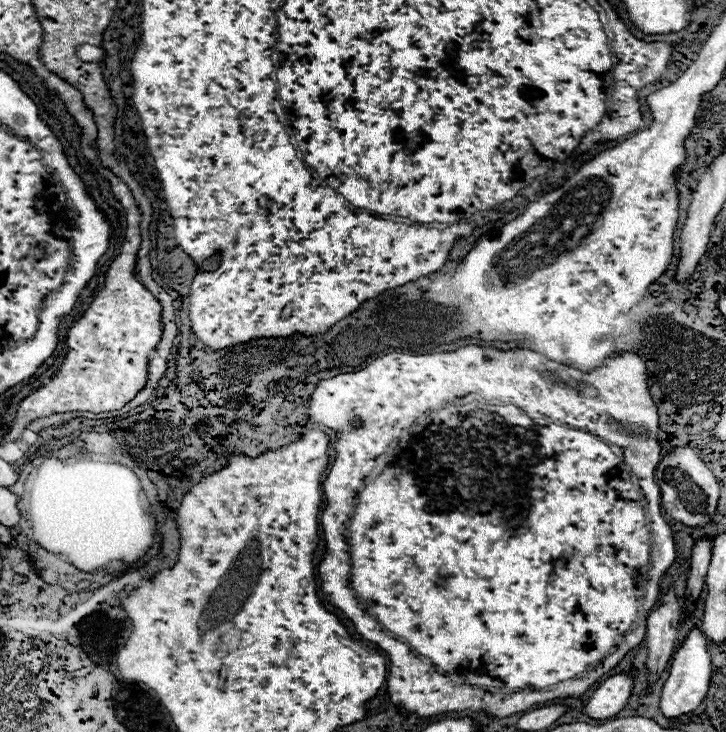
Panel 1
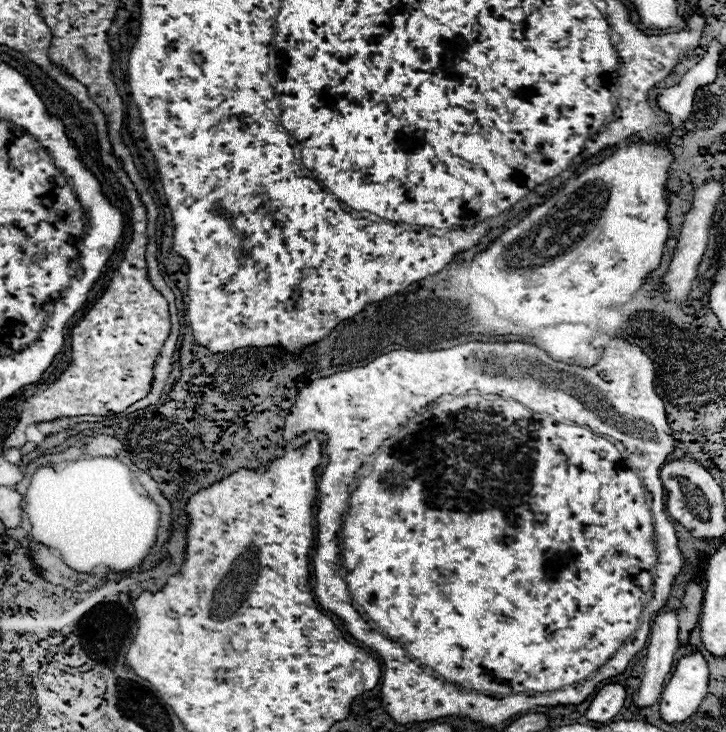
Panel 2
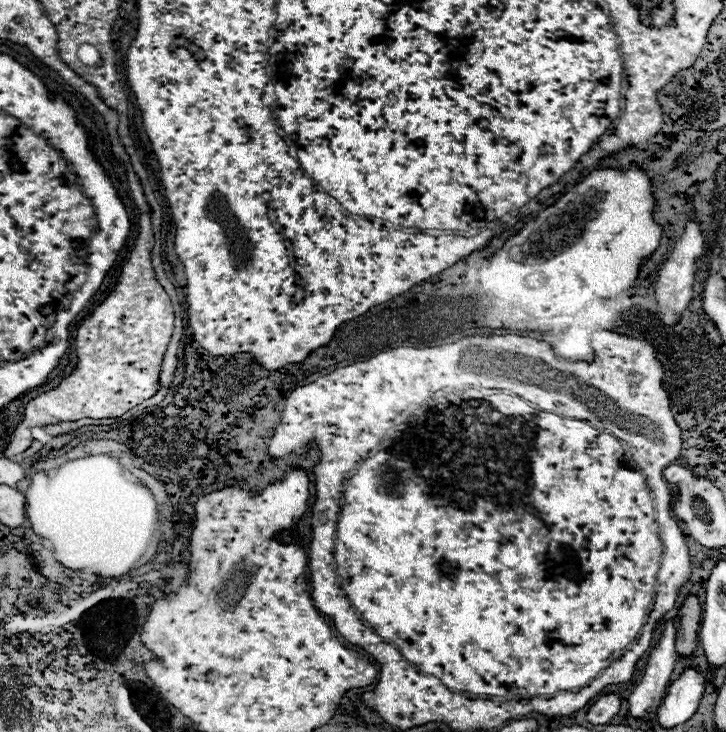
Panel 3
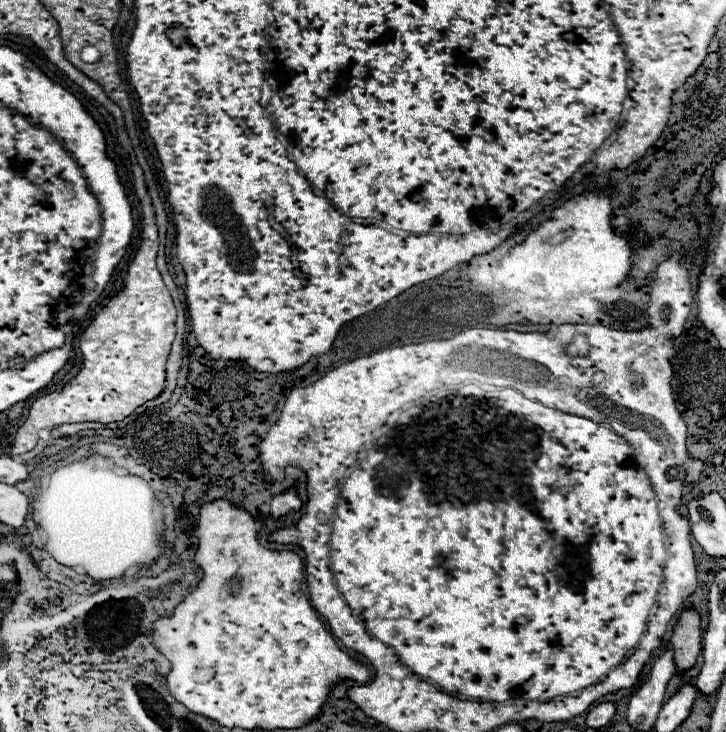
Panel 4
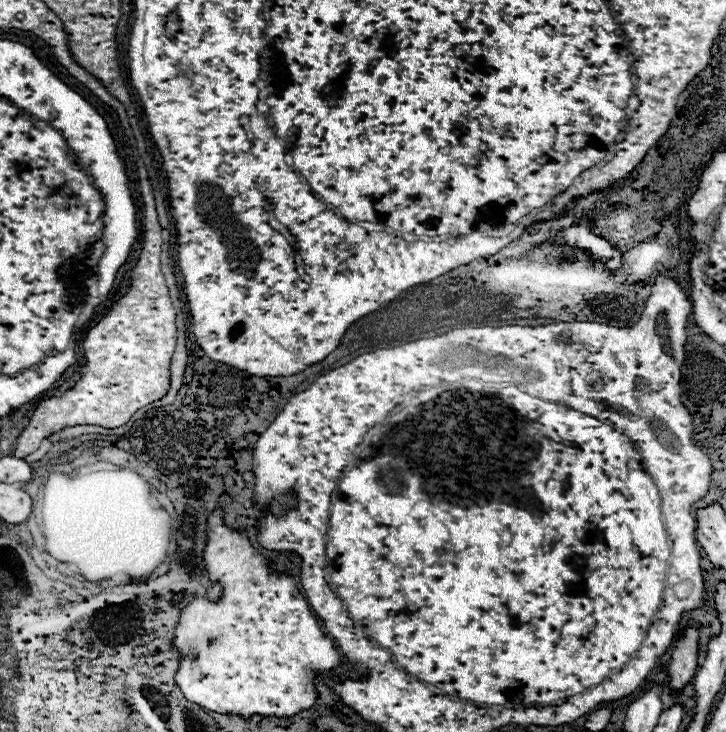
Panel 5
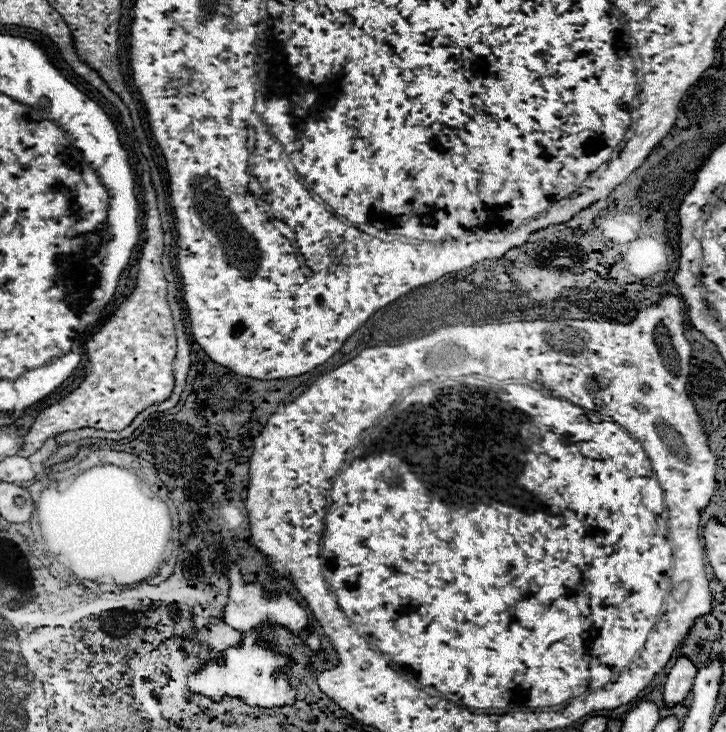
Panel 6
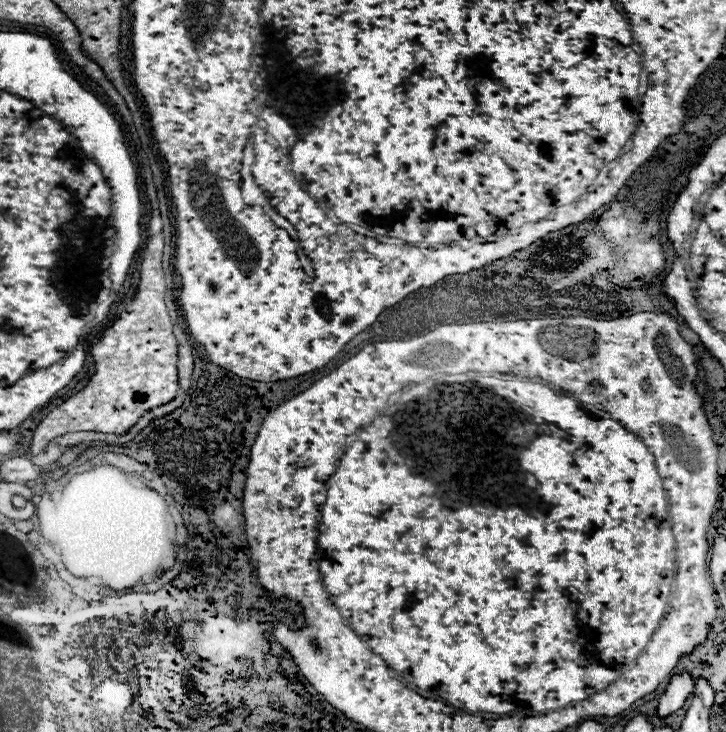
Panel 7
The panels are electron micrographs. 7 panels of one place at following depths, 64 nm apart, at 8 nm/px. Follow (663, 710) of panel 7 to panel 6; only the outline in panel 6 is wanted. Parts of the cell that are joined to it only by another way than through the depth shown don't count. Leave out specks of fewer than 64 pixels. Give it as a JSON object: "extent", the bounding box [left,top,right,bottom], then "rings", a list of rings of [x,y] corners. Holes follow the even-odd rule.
{"extent":[664,654,696,706],"rings":[[[678,654],[674,666],[670,668],[666,676],[666,684],[664,684],[664,700],[668,706],[680,704],[686,698],[686,694],[692,688],[694,676],[696,676],[694,662],[688,656]]]}

